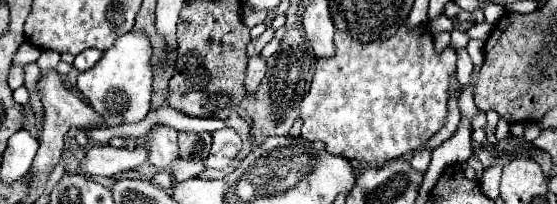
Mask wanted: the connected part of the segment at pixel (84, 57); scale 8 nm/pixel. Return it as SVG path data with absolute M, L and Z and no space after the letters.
M95 48L85 50L85 52L81 52L79 56L75 56L73 66L75 66L79 72L85 72L85 70L93 68L93 66L95 66L95 62L97 62L101 56L103 56L103 52L101 52L101 50L95 50Z

